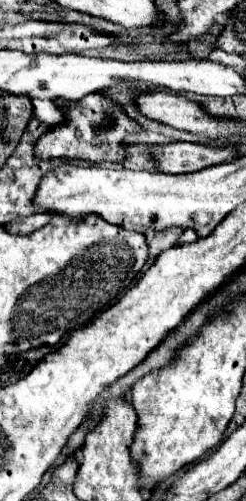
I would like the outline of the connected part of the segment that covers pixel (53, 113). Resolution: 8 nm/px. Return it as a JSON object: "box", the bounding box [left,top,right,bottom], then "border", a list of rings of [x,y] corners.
{"box":[32,101,63,125],"border":[[[32,101],[34,105],[34,117],[36,121],[44,123],[44,125],[56,125],[63,121],[61,111],[52,103],[52,101]]]}

